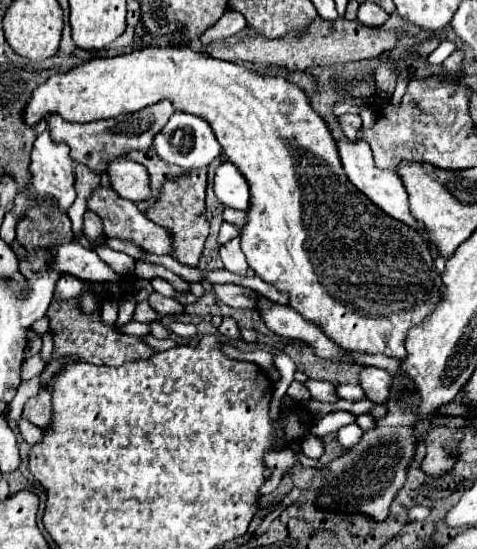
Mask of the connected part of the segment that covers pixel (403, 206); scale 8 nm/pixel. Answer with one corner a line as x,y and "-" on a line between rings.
338,140
336,146
338,146
338,154
340,154
342,166
344,166
346,176
350,178
350,182
352,182
362,194
366,194
378,208
382,208
386,214
390,214
392,218
396,218
396,220
400,220
400,222
404,222
404,224
408,224
408,226
418,228
418,230
422,232
422,236
428,240
428,236
424,234
422,224
418,224
418,222
412,218
410,210
408,210
408,194
406,194
406,188
404,188
402,180
400,180
392,170
382,170
382,168
378,168
378,166
374,164
372,150
370,150
368,142
362,142
362,140
354,140
354,142
350,142
350,140

